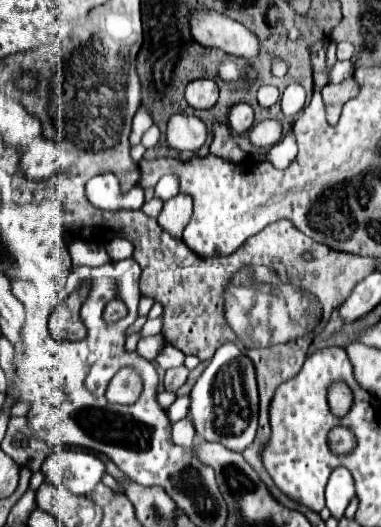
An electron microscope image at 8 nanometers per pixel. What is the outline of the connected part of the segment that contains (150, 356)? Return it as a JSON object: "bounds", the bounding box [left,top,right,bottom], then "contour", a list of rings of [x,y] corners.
{"bounds":[136,334,168,360],"contour":[[[156,334],[156,336],[146,336],[146,338],[142,338],[140,342],[138,342],[138,348],[136,348],[136,352],[140,352],[140,356],[144,356],[146,360],[156,360],[156,356],[164,350],[164,346],[166,346],[168,342],[166,342],[166,338],[162,336],[162,334]]]}

